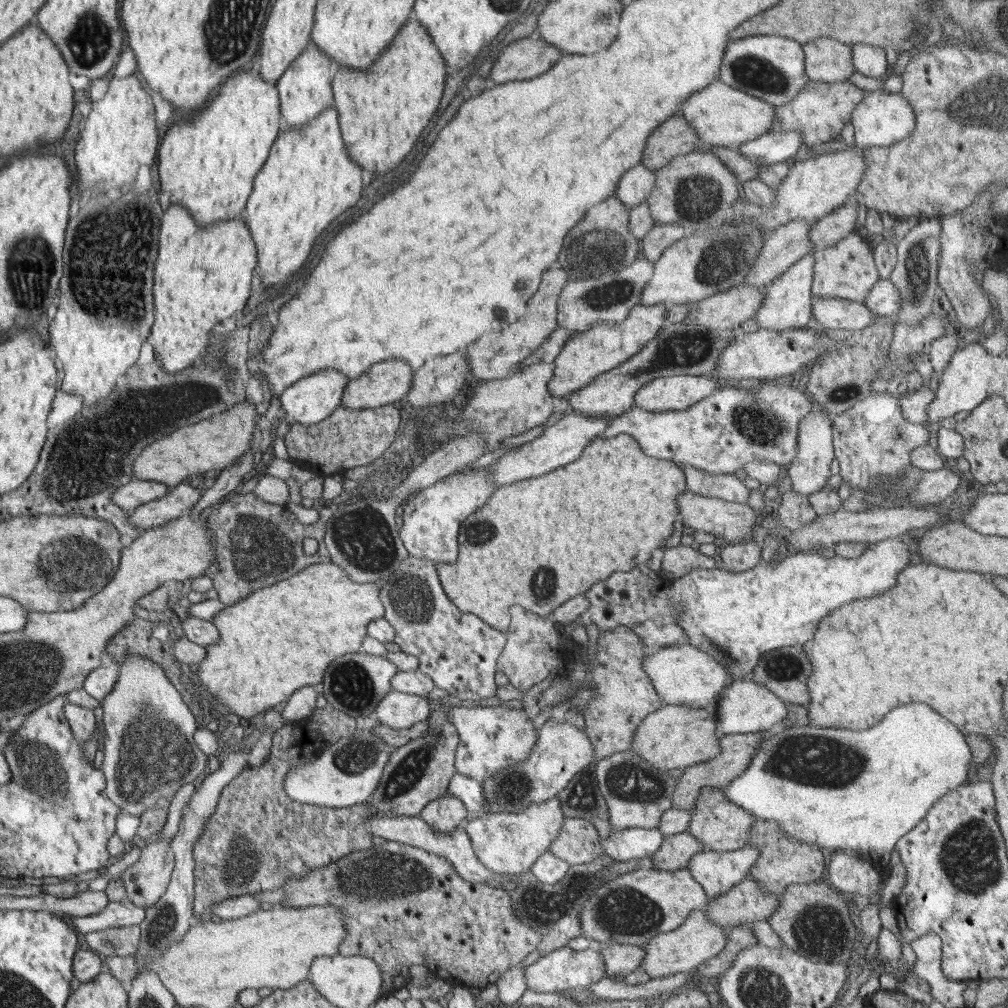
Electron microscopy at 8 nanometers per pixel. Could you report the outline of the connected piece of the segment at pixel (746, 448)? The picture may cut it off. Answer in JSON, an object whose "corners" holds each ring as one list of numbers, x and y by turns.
{"corners":[[797,376,787,379,757,380,747,383,728,383,719,386,708,398,694,403,684,410,647,411,633,406,613,418,607,430,598,437,613,437,620,433,630,434,642,450,660,460,686,463,698,470,712,474,734,474,749,462,769,460,780,467,791,464,797,453,798,423,812,409,809,394,797,388]]}

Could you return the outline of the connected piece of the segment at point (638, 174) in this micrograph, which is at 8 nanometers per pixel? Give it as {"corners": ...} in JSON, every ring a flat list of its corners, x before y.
{"corners":[[638,164,621,176,614,197,618,197,628,208,632,208,646,203,654,187,655,171]]}

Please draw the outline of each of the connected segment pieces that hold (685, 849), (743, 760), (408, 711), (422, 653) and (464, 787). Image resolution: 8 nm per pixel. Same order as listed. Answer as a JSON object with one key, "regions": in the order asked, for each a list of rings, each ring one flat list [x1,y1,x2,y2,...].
{"regions":[[[688,832,665,836,660,849,649,857,651,868,675,871,686,867,695,854,703,852,702,844,694,837]],[[763,731,757,733,728,734,719,737,719,745,721,746,719,751,721,753,718,756,687,767,684,773,678,776,677,786,675,786,671,800,673,806,680,810,691,810,695,807,695,802,697,802,703,788,724,788,730,784,731,780,734,780,748,768,753,756,755,756,755,752,757,752,757,748,761,746,763,738,765,738]],[[391,691,380,701,374,710,374,717,379,724,402,730,416,722,427,720,430,716,430,704,424,696]],[[407,557,402,563,397,567,397,571,386,580,382,580,381,587,381,602,385,606,385,619,391,624,394,628,395,636,393,642,395,642,401,649,402,653,408,653,416,656,419,660,418,670,427,674,433,681,435,686,446,690,448,695,460,698,462,701,472,700,480,701,484,698,492,698,496,695,496,678,494,674,497,671,497,660,500,656,500,653,503,651,504,646,506,645,506,635,501,631,495,630,493,627,490,627,486,622,483,622,481,618,476,614,466,614,464,611,461,611,460,608,456,606,452,599,445,594,444,588,441,586,440,576,437,574,437,568,435,563,425,559,418,559,413,557]],[[456,773,450,781,446,795,454,795,468,808,468,812,474,812,478,817,487,814,487,798,481,782,468,778,464,774]]]}

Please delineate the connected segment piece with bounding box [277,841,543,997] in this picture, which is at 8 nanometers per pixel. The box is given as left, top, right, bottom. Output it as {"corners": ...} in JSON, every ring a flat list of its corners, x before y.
{"corners":[[383,841,370,849,347,854,331,862,330,866,311,870,310,874,295,875,282,889,287,893,287,899,278,907,334,905,349,914,346,919,349,932,339,954,368,957,382,966,385,976,382,997,408,983,408,968,400,968,400,972,396,972,396,966,400,964,398,960,402,960,402,966,426,966,432,974,445,979,451,986,482,989,488,984,495,984,509,968,520,964,537,948,543,937,540,931,518,918,508,890,470,882,462,878,455,865,441,855,396,841]]}

